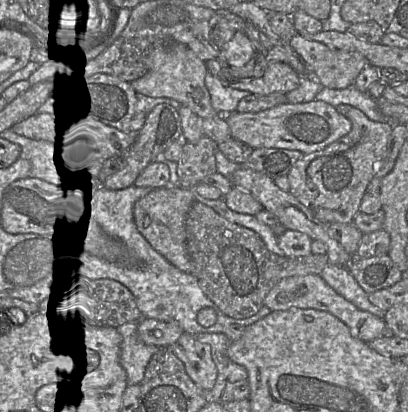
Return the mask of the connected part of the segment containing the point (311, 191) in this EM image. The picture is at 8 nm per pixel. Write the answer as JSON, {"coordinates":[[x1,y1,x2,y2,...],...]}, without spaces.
{"coordinates":[[343,104,335,108,351,122,349,134,323,150,305,154,287,175,289,193,325,225,353,224,365,191,382,165,392,133,391,123,374,122,353,106]]}

